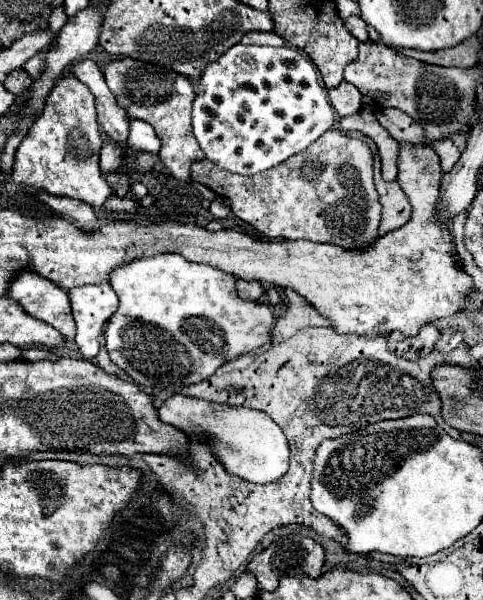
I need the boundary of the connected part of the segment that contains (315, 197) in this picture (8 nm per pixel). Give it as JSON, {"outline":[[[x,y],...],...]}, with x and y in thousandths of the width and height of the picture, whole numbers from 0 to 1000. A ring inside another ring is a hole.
{"outline":[[[683,215],[634,252],[538,292],[476,288],[418,265],[402,272],[398,298],[476,332],[480,355],[555,398],[642,398],[749,418],[787,395],[787,332],[770,305],[770,272],[766,245],[754,235]]]}

